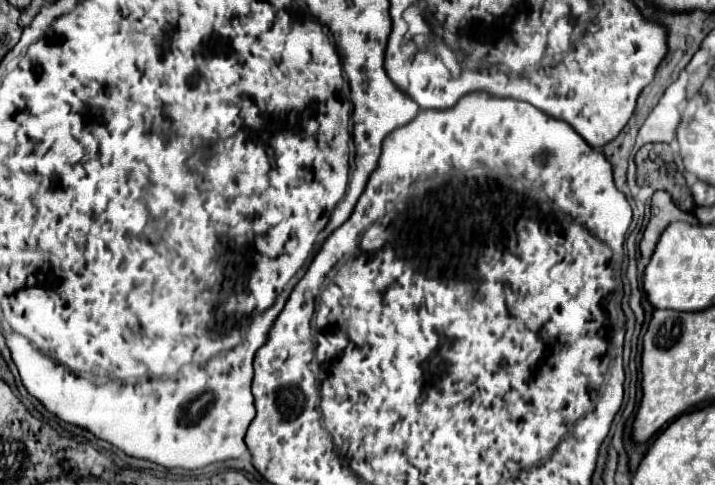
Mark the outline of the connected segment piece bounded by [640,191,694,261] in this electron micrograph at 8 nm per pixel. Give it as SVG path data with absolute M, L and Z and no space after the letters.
M656 191L654 197L652 197L652 217L650 217L650 223L642 235L642 241L640 241L640 253L642 253L642 259L648 261L656 249L656 243L662 235L662 231L674 223L674 221L692 221L694 217L690 213L682 213L682 209L678 209L672 201L672 197L666 193L666 191Z

